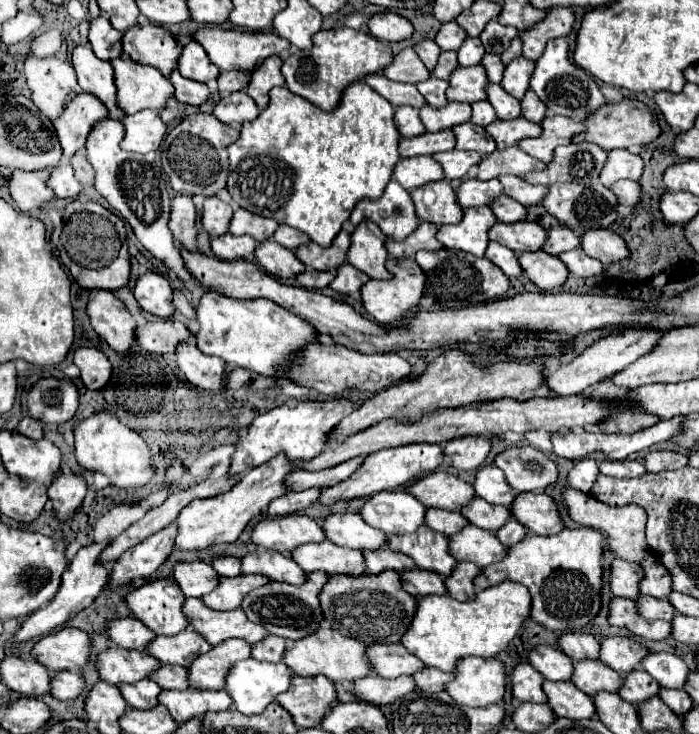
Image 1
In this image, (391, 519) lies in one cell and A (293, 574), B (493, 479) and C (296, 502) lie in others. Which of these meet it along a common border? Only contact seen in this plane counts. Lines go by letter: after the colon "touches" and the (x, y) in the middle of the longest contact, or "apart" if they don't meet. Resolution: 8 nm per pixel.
A: apart
B: apart
C: apart

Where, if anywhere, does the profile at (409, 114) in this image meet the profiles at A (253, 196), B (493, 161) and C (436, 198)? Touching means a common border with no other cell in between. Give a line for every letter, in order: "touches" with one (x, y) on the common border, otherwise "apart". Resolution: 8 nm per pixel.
A: touches (395, 123)
B: apart
C: apart

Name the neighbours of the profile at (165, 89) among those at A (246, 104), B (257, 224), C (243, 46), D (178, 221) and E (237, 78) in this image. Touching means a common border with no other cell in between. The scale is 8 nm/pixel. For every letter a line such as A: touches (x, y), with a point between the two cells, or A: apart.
A: apart
B: apart
C: apart
D: apart
E: apart

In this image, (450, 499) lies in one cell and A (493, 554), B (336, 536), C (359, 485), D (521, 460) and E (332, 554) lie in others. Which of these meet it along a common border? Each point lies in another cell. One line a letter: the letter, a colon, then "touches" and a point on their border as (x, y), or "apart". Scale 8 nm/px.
A: apart
B: apart
C: touches (423, 476)
D: apart
E: apart

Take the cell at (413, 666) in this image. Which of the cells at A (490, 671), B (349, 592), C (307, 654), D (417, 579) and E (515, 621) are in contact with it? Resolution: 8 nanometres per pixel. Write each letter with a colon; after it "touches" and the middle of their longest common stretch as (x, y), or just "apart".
A: apart
B: touches (384, 643)
C: touches (369, 660)
D: apart
E: touches (413, 654)

